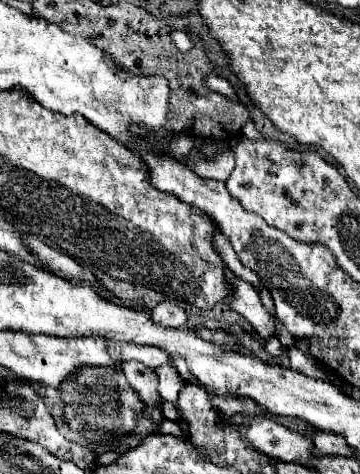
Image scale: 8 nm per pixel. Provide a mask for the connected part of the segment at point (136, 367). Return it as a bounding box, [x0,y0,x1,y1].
[121,360,161,406]

